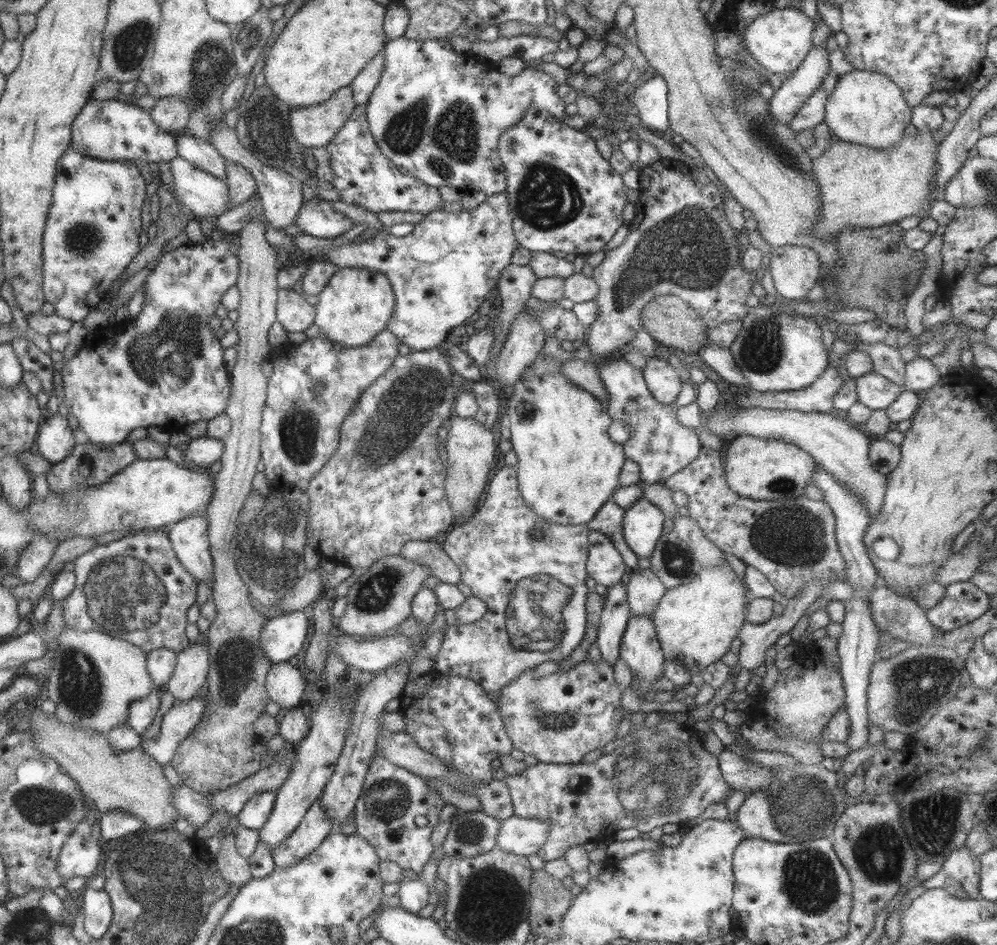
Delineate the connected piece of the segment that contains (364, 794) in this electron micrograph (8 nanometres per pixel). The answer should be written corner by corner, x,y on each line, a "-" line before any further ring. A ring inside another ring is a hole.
376,738
376,749
374,750
374,753
372,754
371,760
369,761
369,766
367,767
367,772
365,773
365,778
362,782
362,791
360,792
359,799
357,800
356,805
354,806
354,816
353,820
354,825
357,827
356,834
363,838
367,843
375,850
375,854
377,858
379,858
380,861
383,860
389,860
393,864
397,864
402,870
409,870
413,871
417,876
421,875
421,870
423,869
423,866
428,862
430,859
431,853
433,852
433,844
431,844
431,832
433,832
433,827
436,826
439,820
439,814
441,813
441,809
444,807
443,804
441,804
441,800
439,800
439,797
437,795
437,792
429,787
427,785
427,782
423,780
423,777
417,776
416,774
413,774
412,772
409,772
405,770
405,768
401,768
400,766
395,766
389,759
386,759
381,751
377,750
377,738
-
415,816
423,816
427,819
426,826
423,826
423,828
419,828
419,826
415,826

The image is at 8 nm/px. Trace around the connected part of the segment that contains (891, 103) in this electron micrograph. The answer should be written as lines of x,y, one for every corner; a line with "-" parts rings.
854,69
837,77
831,94
826,98
824,122
839,141
867,147
894,147
909,124
910,110
899,87
884,74

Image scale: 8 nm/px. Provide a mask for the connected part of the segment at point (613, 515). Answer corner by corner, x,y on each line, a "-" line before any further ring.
609,498
604,502
604,505
599,508
596,515
585,525
588,530
596,530
604,534
613,543
613,546
619,551
629,571
639,569
637,567
638,556
624,541
621,528
623,515
624,509
617,506
617,504

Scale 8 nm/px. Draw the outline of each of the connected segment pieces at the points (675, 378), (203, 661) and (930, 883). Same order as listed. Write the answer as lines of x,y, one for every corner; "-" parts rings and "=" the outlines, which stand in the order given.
654,356
645,362
642,373
647,389
654,400
660,404
674,403
681,388
677,362
661,360
=
201,641
188,644
176,653
176,665
166,684
174,703
189,700
203,686
208,673
209,653
=
965,846
951,852
941,869
920,884
925,889
941,888
951,896
963,899
978,899
980,863

